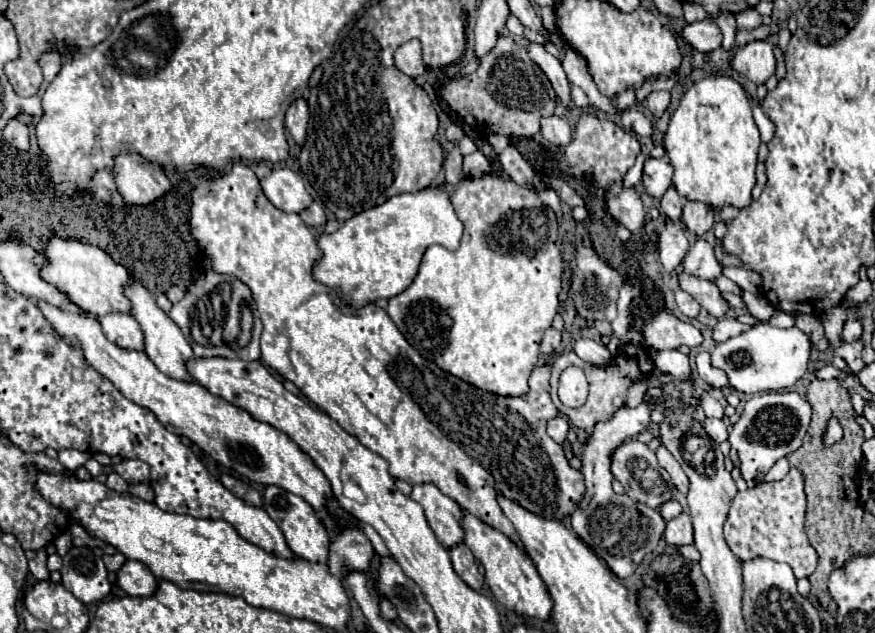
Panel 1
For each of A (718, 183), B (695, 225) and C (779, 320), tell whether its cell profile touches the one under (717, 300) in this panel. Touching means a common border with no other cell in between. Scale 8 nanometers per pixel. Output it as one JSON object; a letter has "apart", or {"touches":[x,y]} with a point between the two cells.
{"A":"apart","B":"apart","C":"apart"}

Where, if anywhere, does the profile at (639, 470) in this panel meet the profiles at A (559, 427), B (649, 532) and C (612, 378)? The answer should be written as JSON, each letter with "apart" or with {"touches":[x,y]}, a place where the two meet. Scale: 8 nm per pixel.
{"A":"apart","B":{"touches":[613,453]},"C":"apart"}

